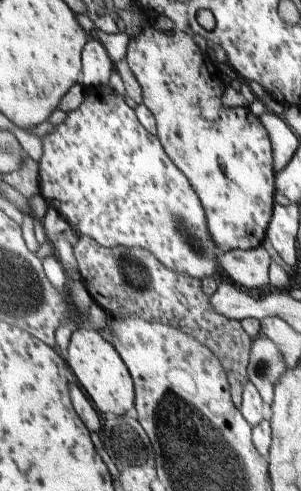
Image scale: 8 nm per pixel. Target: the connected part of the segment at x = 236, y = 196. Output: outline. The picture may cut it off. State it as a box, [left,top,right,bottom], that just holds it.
[125,21,277,251]

